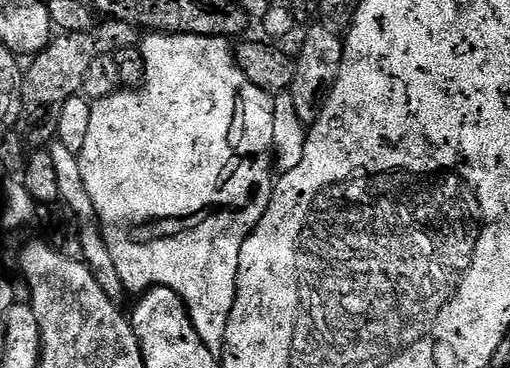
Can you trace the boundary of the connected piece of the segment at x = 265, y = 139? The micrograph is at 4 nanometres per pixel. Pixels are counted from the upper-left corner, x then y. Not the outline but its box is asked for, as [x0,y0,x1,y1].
[79,33,274,349]

